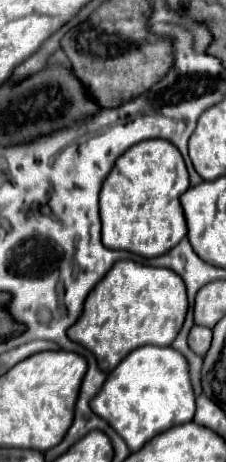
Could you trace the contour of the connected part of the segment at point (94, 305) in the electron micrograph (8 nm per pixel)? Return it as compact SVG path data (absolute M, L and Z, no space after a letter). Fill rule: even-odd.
M118 261L106 273L102 283L98 283L86 297L82 315L68 329L68 337L74 339L76 343L80 343L82 347L86 347L88 351L92 351L98 361L98 367L104 373L110 373L136 347L170 345L184 323L186 311L188 311L186 287L184 287L182 279L178 279L178 275L174 275L174 271L166 271L160 267L146 267L146 265L138 265L134 261Z

